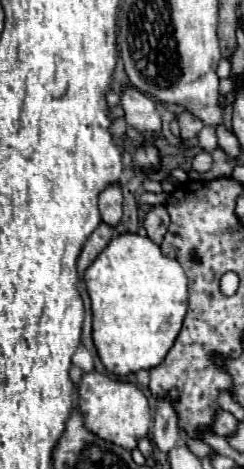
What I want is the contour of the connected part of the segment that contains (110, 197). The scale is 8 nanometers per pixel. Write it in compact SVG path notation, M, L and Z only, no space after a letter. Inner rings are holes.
M112 184L100 194L98 206L100 206L102 220L110 226L116 226L122 218L122 188L120 188L120 184Z

